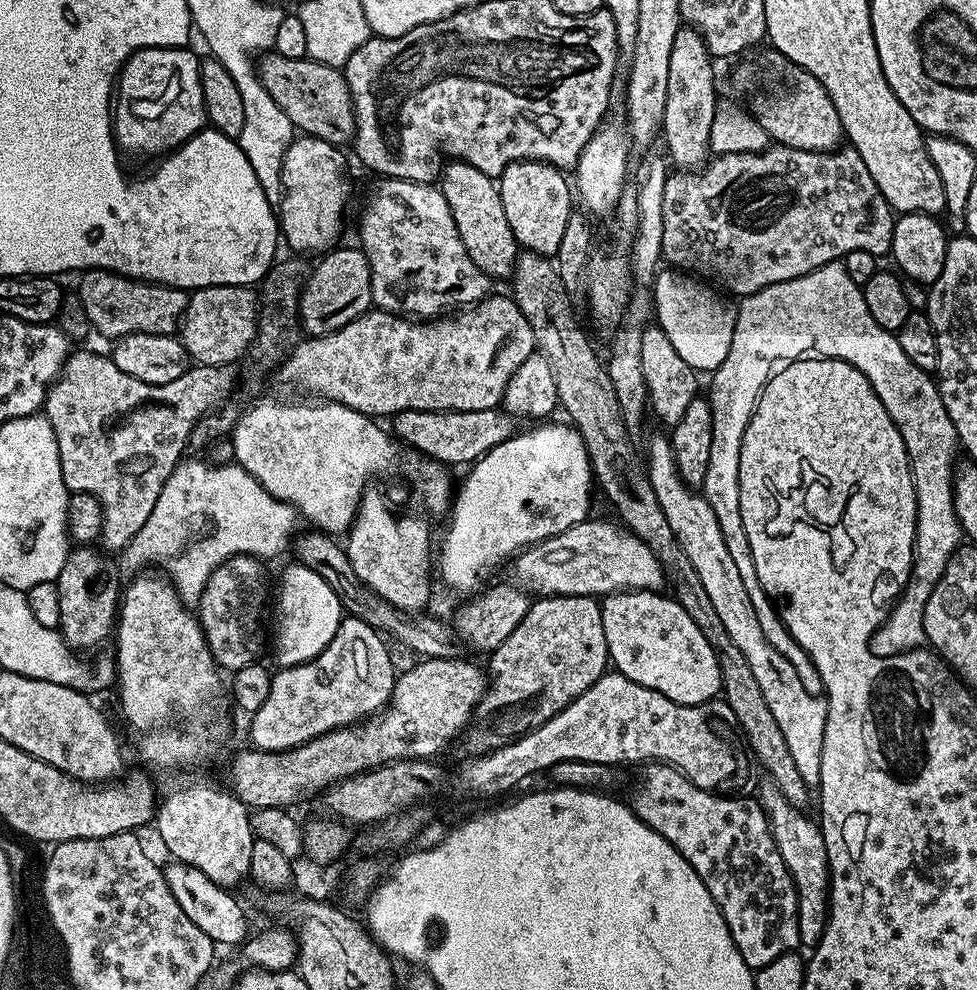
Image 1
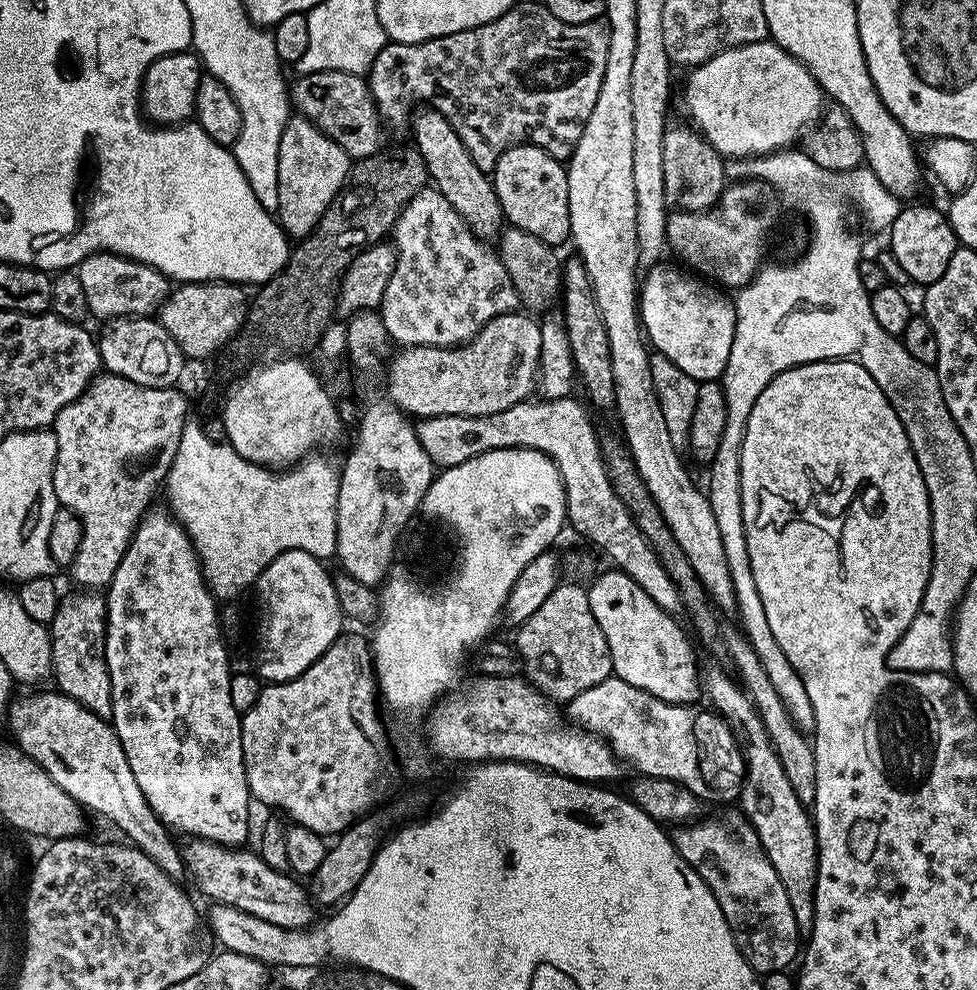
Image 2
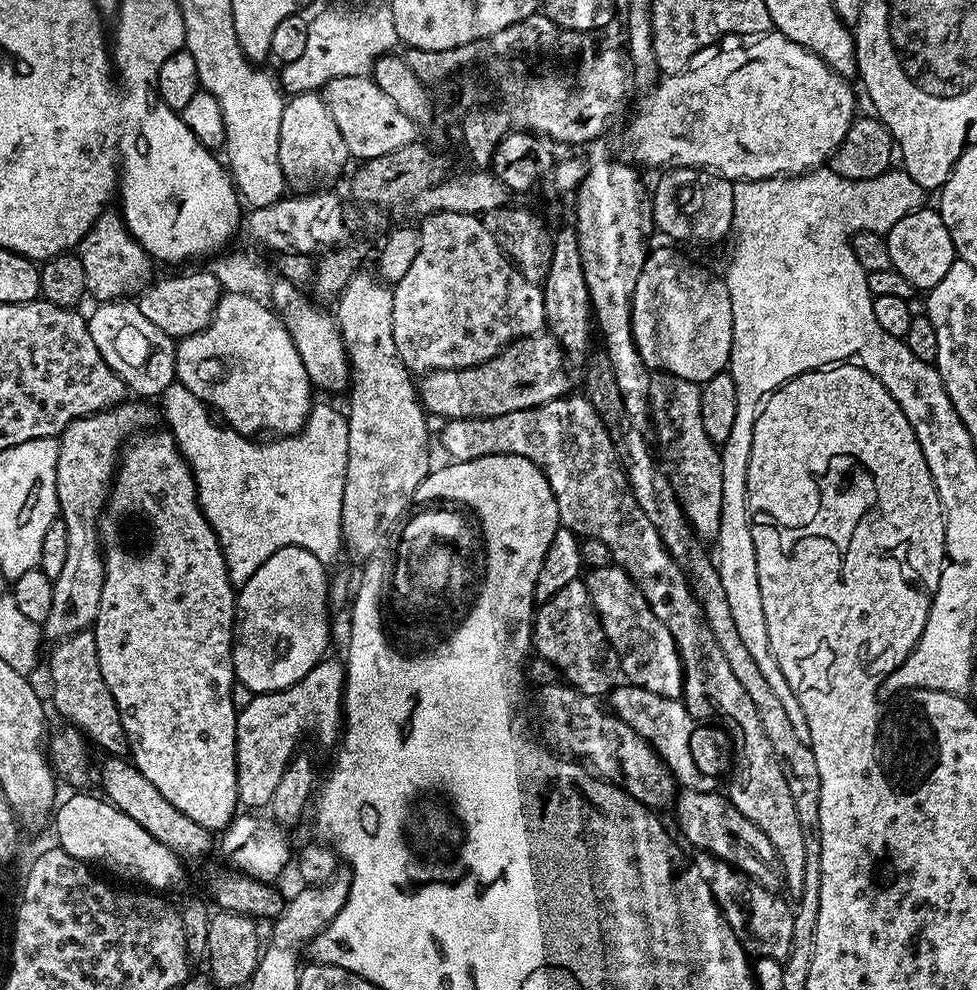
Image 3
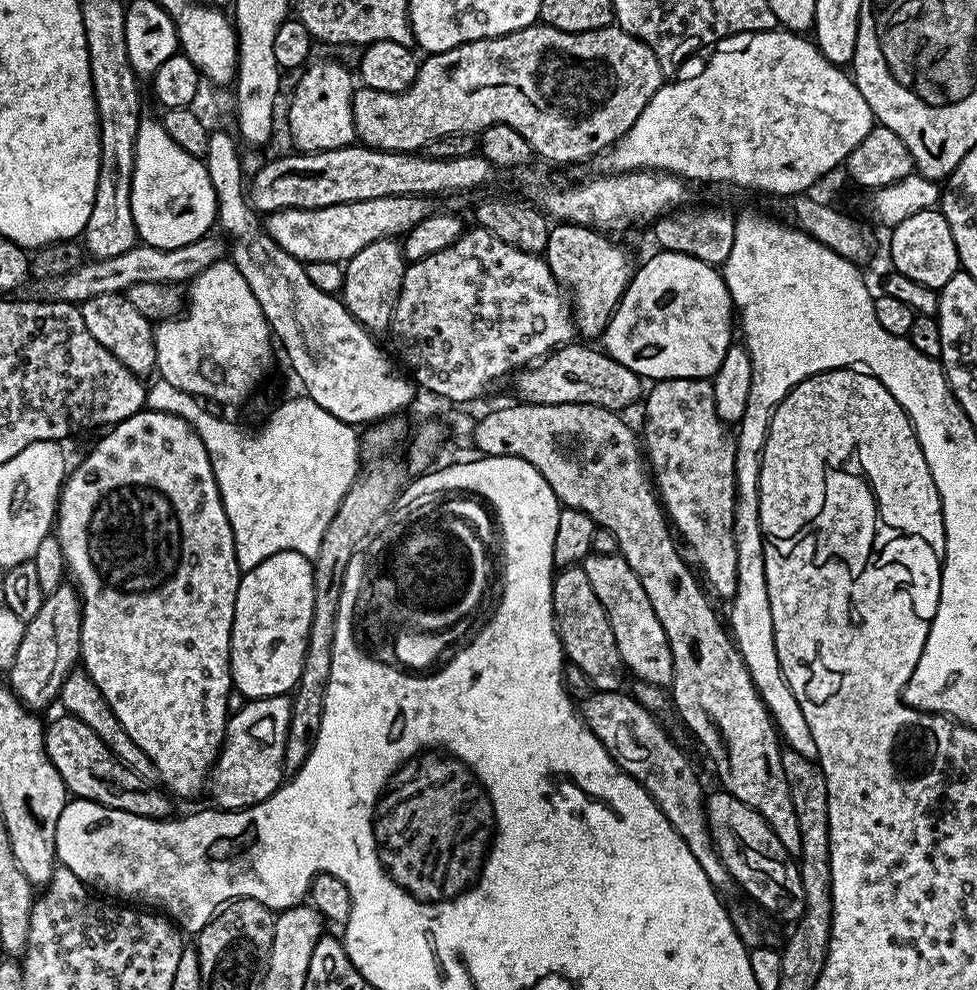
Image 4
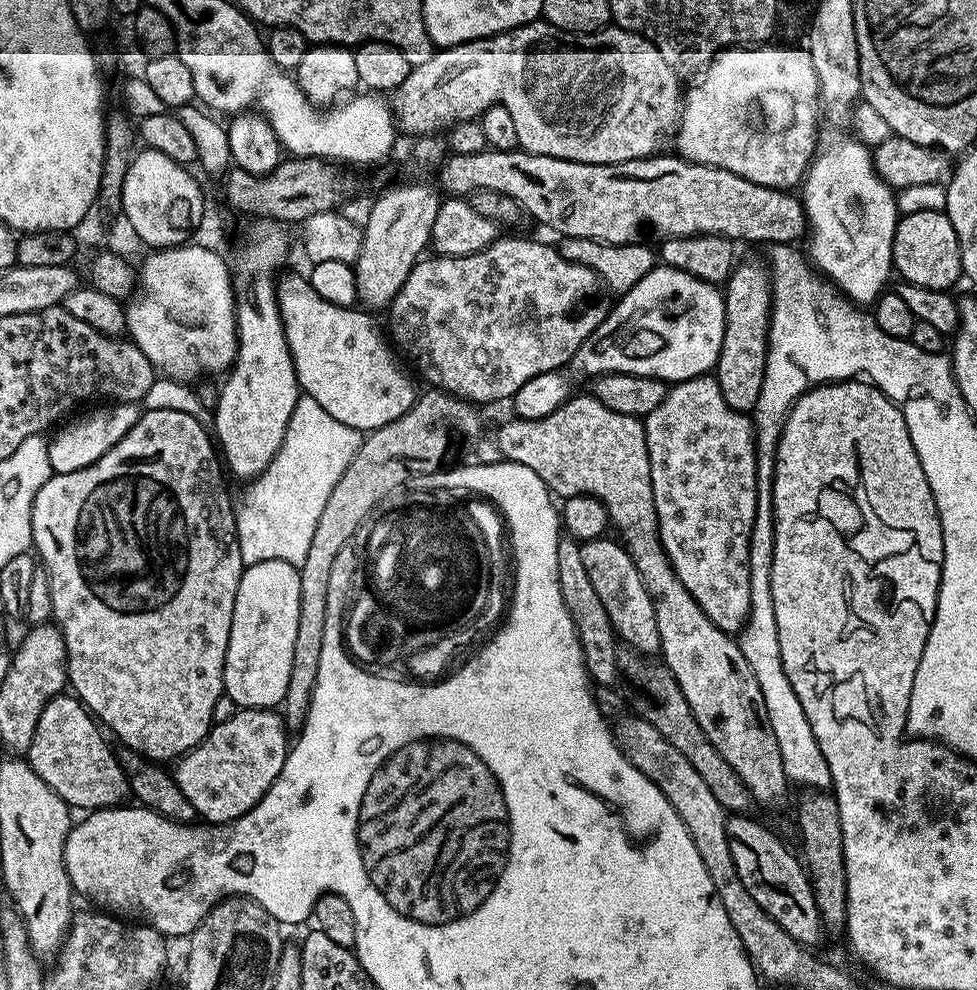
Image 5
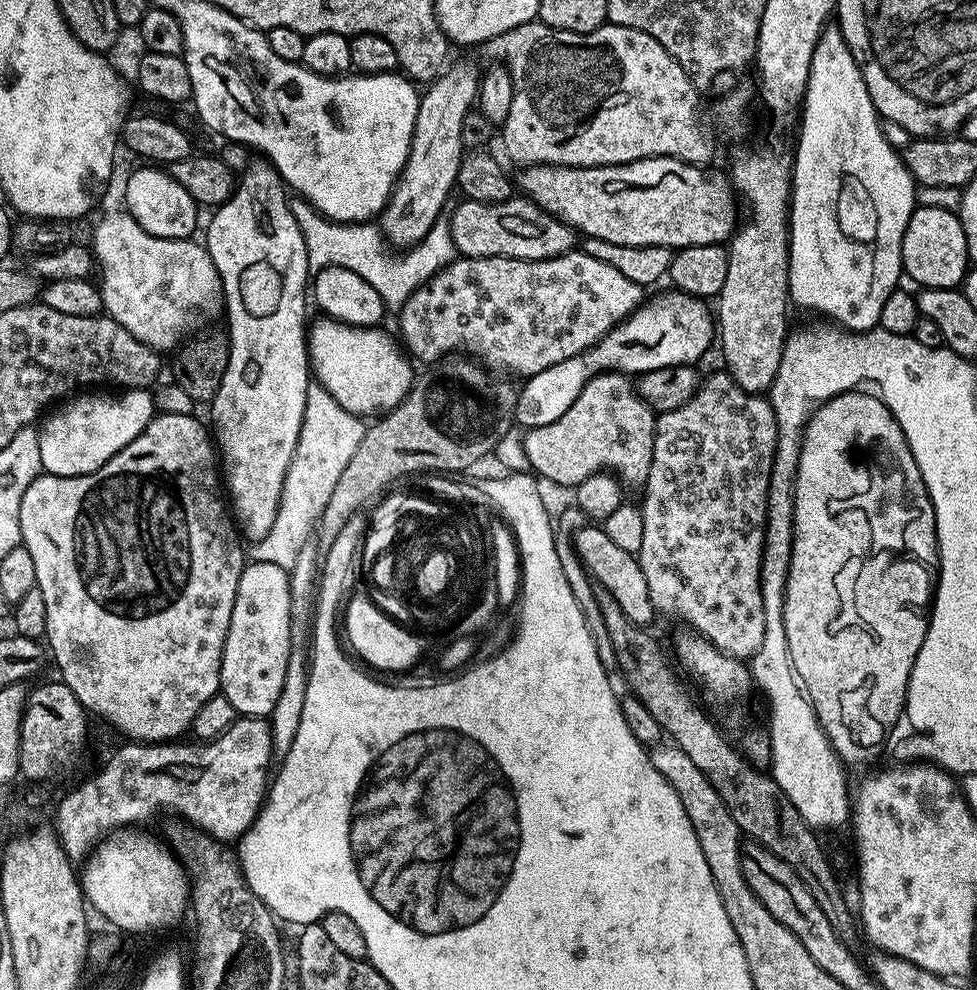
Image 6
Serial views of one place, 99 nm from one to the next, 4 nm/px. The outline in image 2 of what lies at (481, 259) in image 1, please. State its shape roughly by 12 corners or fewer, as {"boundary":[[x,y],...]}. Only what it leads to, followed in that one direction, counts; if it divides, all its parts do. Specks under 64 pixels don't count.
{"boundary":[[437,108],[411,117],[429,181],[479,240],[506,221],[480,169]]}

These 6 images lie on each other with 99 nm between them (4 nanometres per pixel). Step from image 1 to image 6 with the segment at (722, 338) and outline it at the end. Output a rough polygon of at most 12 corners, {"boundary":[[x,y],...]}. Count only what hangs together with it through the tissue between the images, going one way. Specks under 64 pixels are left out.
{"boundary":[[649,297],[598,343],[529,377],[523,429],[556,422],[601,372],[695,365],[716,336],[701,297]]}

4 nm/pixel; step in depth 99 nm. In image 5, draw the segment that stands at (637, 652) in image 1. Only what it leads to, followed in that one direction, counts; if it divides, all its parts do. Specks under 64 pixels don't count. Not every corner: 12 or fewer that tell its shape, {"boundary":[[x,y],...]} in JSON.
{"boundary":[[580,544],[617,637],[659,653],[658,618],[628,549]]}

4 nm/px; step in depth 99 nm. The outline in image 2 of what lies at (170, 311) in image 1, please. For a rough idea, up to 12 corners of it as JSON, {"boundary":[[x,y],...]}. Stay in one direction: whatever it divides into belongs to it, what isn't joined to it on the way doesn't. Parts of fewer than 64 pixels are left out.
{"boundary":[[113,252],[75,271],[100,322],[151,317],[168,277]]}

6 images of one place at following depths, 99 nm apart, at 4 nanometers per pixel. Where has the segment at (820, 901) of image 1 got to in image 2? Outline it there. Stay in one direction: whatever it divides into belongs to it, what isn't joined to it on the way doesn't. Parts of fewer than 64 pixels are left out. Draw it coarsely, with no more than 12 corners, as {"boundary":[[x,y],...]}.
{"boundary":[[702,692],[744,754],[739,811],[786,886],[801,934],[816,901],[816,826],[748,693]]}

